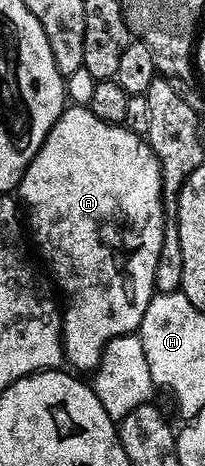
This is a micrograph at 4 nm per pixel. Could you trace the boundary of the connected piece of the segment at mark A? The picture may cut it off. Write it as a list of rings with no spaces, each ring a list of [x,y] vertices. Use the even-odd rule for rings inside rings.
[[[71,105],[57,117],[57,121],[49,129],[41,149],[37,149],[33,161],[25,169],[23,180],[19,182],[17,188],[17,199],[25,212],[26,222],[27,219],[31,222],[31,235],[35,238],[35,243],[39,246],[44,261],[51,266],[52,273],[59,278],[59,287],[63,290],[64,297],[67,298],[67,307],[65,303],[61,311],[63,317],[63,354],[66,362],[72,363],[76,367],[76,369],[74,368],[76,372],[94,372],[95,366],[101,361],[101,353],[107,342],[113,337],[138,332],[141,317],[145,317],[145,309],[149,309],[151,296],[156,294],[155,270],[157,269],[157,257],[161,253],[165,226],[165,220],[163,220],[165,200],[163,198],[163,178],[159,168],[159,159],[152,153],[144,136],[135,135],[122,125],[101,121],[91,112],[90,106]]]

